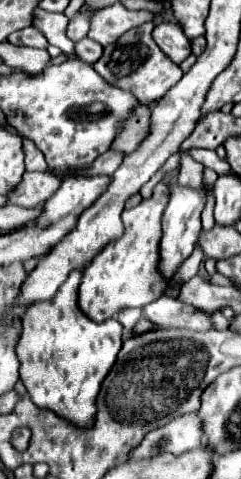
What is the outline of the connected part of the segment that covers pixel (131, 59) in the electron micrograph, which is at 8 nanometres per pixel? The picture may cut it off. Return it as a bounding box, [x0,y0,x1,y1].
[94,23,182,105]

